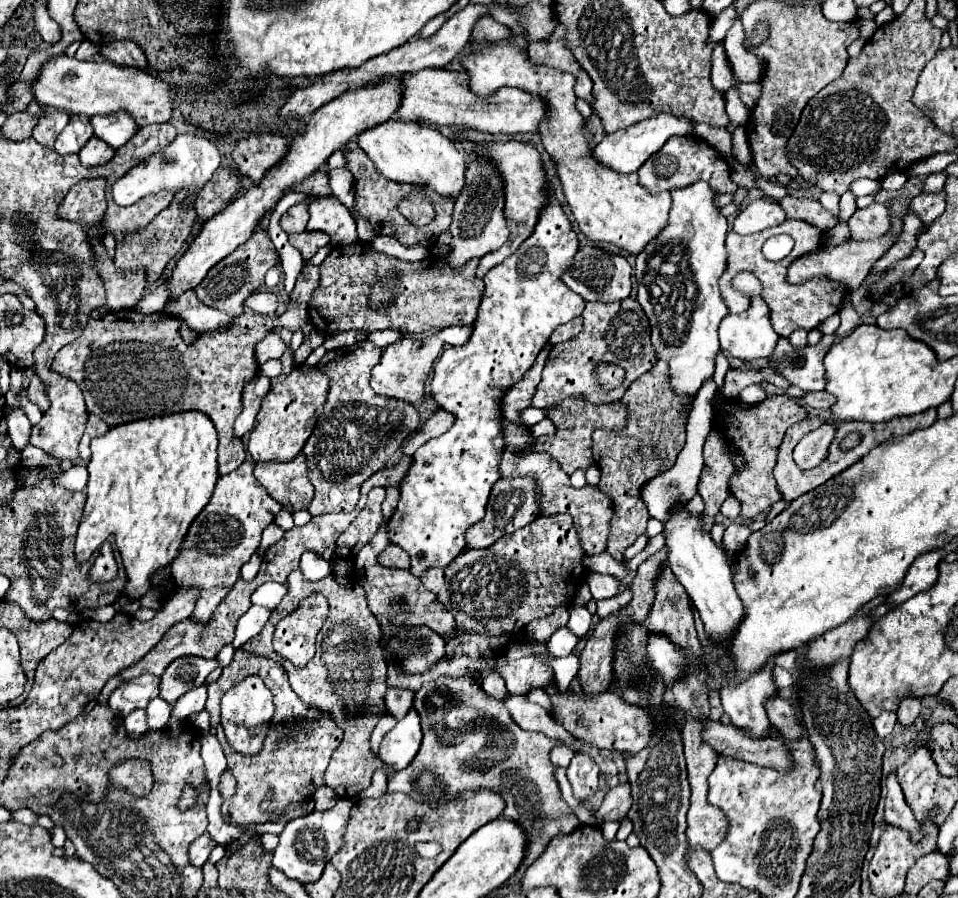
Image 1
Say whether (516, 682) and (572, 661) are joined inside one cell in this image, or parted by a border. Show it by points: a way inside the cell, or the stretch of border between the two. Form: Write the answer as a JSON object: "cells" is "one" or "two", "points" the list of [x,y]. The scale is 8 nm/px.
{"cells":"two","points":[[533,656],[537,657],[537,659],[539,659],[540,661],[545,661],[549,663],[549,665],[553,667],[556,676],[555,684]]}

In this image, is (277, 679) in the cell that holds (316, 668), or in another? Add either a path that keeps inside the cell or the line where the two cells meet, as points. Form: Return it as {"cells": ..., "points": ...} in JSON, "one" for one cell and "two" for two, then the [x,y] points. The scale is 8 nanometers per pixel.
{"cells":"two","points":[[285,669],[291,687],[293,688],[293,691],[297,693],[298,698],[300,700],[303,700],[306,703]]}

